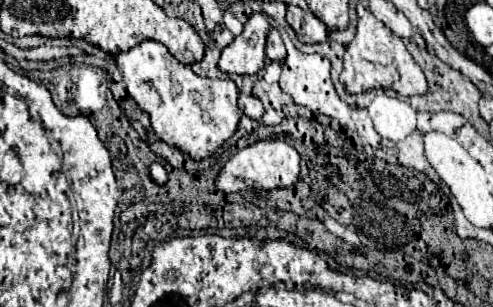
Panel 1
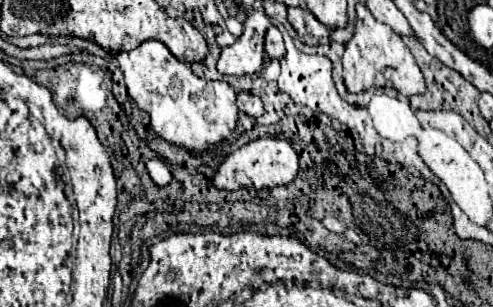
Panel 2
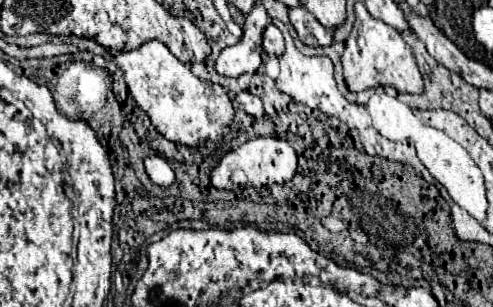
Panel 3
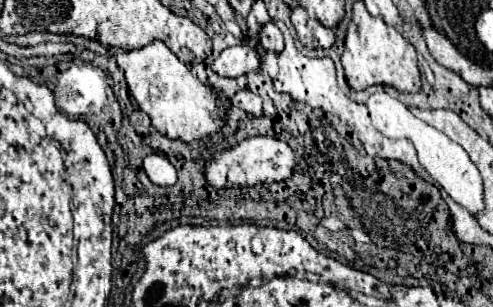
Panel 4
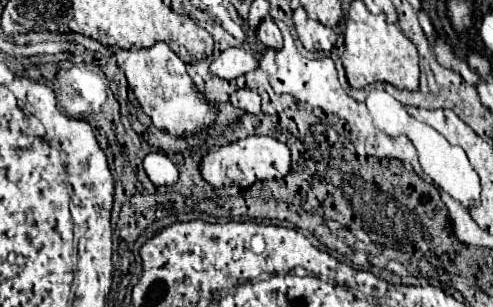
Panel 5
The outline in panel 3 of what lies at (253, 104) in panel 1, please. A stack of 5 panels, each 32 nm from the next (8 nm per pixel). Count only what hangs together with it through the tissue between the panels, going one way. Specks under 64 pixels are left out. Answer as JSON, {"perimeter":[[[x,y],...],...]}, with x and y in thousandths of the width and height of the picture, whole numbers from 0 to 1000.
{"perimeter":[[[503,293],[483,300],[483,306],[475,313],[475,345],[487,352],[487,358],[495,358],[499,371],[507,371],[507,378],[515,378],[515,384],[531,384],[531,378],[535,378],[531,326],[527,326],[523,313],[507,306]]]}

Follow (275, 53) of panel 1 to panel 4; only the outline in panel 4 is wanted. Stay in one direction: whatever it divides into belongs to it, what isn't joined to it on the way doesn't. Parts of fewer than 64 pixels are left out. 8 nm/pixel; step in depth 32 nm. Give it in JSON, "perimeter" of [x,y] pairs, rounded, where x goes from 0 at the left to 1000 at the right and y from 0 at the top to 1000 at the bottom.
{"perimeter":[[[552,65],[527,91],[527,143],[535,150],[535,163],[552,163],[552,169],[568,169],[576,156],[572,104]]]}

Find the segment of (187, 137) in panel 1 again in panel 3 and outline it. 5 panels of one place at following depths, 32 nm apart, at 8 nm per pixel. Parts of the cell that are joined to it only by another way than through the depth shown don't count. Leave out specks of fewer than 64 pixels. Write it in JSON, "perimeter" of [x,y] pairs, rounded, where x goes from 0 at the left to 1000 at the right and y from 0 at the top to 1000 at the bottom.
{"perimeter":[[[308,130],[292,150],[243,169],[235,182],[239,221],[252,235],[260,300],[276,339],[304,378],[308,410],[341,456],[377,476],[410,469],[414,456],[446,450],[462,430],[475,378],[471,313],[458,287],[442,274],[414,267],[398,254],[377,208],[369,208],[333,137]]]}

